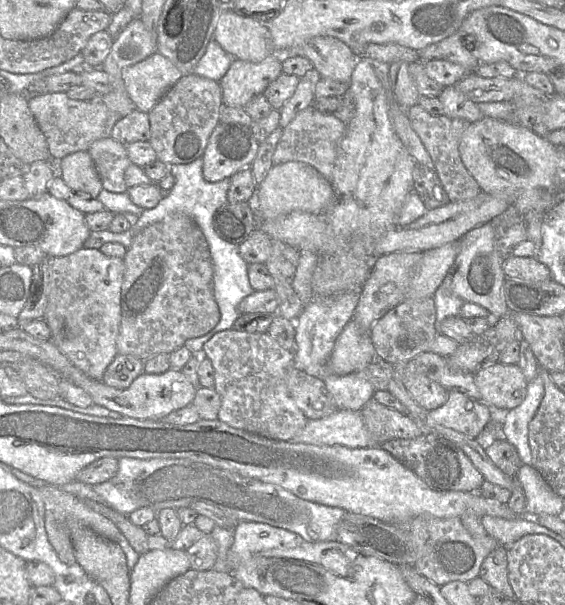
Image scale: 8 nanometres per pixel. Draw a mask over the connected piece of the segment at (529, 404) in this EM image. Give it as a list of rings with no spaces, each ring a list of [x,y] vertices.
[[[537,375],[528,382],[526,397],[520,405],[500,414],[500,436],[513,445],[522,464],[532,466],[528,442],[528,426],[544,396],[542,378]]]

